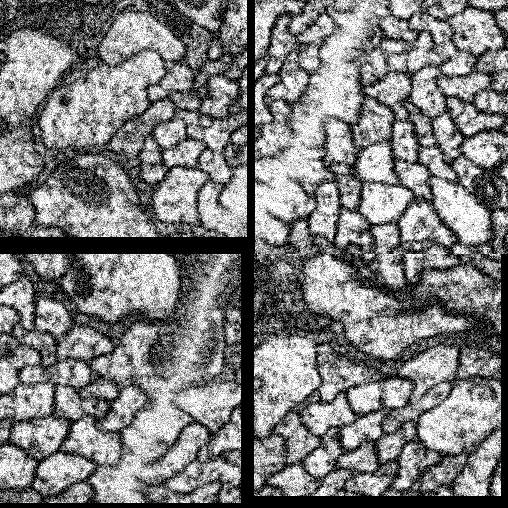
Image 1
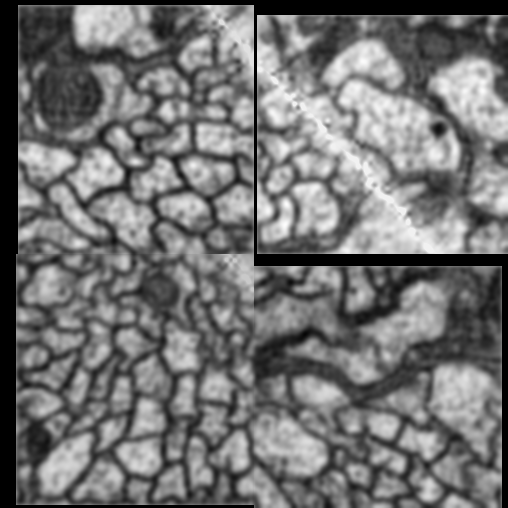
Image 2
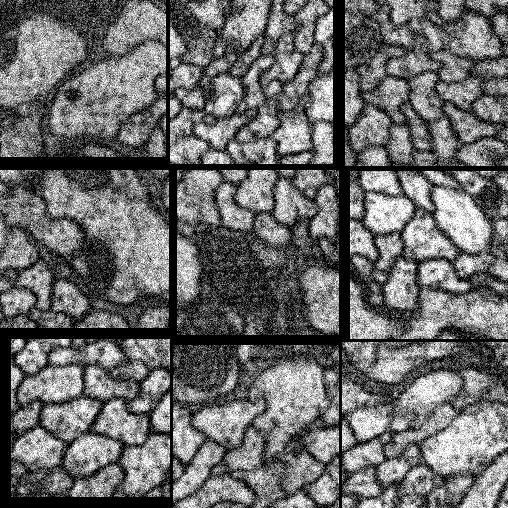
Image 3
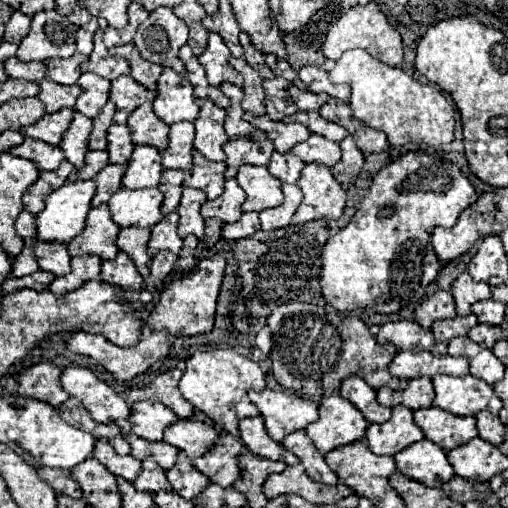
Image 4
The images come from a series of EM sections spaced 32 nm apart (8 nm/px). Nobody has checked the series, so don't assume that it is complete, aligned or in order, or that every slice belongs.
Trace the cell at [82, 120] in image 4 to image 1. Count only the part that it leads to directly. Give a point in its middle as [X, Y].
[450, 140]

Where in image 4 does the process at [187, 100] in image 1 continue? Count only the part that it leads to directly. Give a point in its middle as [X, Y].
[305, 102]

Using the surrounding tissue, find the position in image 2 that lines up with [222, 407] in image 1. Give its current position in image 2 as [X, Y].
[34, 166]

